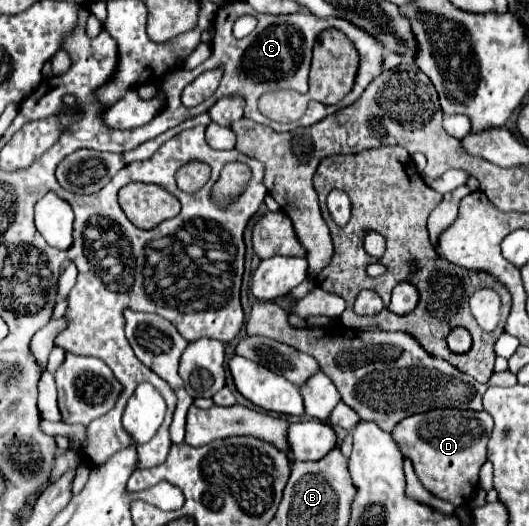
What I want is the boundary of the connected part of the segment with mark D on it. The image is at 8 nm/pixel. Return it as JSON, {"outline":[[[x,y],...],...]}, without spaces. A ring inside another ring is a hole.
{"outline":[[[432,410],[404,418],[392,430],[394,440],[400,444],[402,454],[412,460],[414,472],[422,486],[436,498],[450,504],[466,506],[478,488],[478,472],[486,462],[486,444],[494,420],[486,410]]]}

